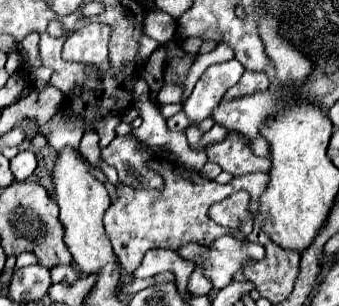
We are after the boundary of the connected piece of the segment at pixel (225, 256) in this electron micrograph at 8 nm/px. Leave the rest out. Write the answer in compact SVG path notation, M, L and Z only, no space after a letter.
M221 236L207 246L207 256L199 266L207 280L211 280L213 288L225 288L233 274L241 270L245 260L261 260L265 256L265 248L261 244L253 244L247 240L237 240L233 236Z

